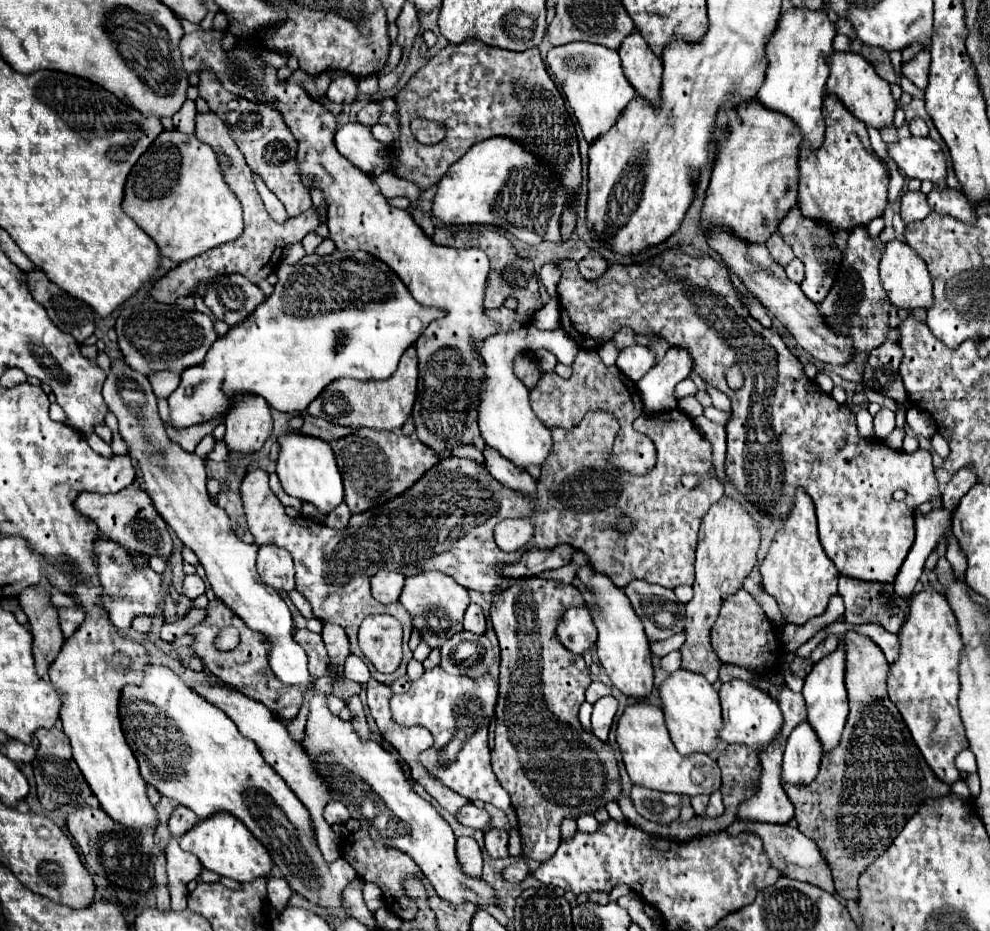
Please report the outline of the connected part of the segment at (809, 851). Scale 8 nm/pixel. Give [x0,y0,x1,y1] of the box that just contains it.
[727,821,835,893]

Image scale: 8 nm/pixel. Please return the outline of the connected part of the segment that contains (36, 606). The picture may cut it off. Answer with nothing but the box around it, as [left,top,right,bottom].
[19,583,65,677]

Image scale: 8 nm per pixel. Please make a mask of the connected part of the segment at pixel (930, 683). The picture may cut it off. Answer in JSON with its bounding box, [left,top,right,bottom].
[887,587,969,783]

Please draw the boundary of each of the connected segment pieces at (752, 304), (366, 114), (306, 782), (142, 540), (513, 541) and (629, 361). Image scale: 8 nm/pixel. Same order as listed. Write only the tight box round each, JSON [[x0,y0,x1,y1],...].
[[743,295,771,327],[357,101,381,127],[189,681,341,861],[75,487,171,557],[495,519,533,551],[617,345,657,381]]

